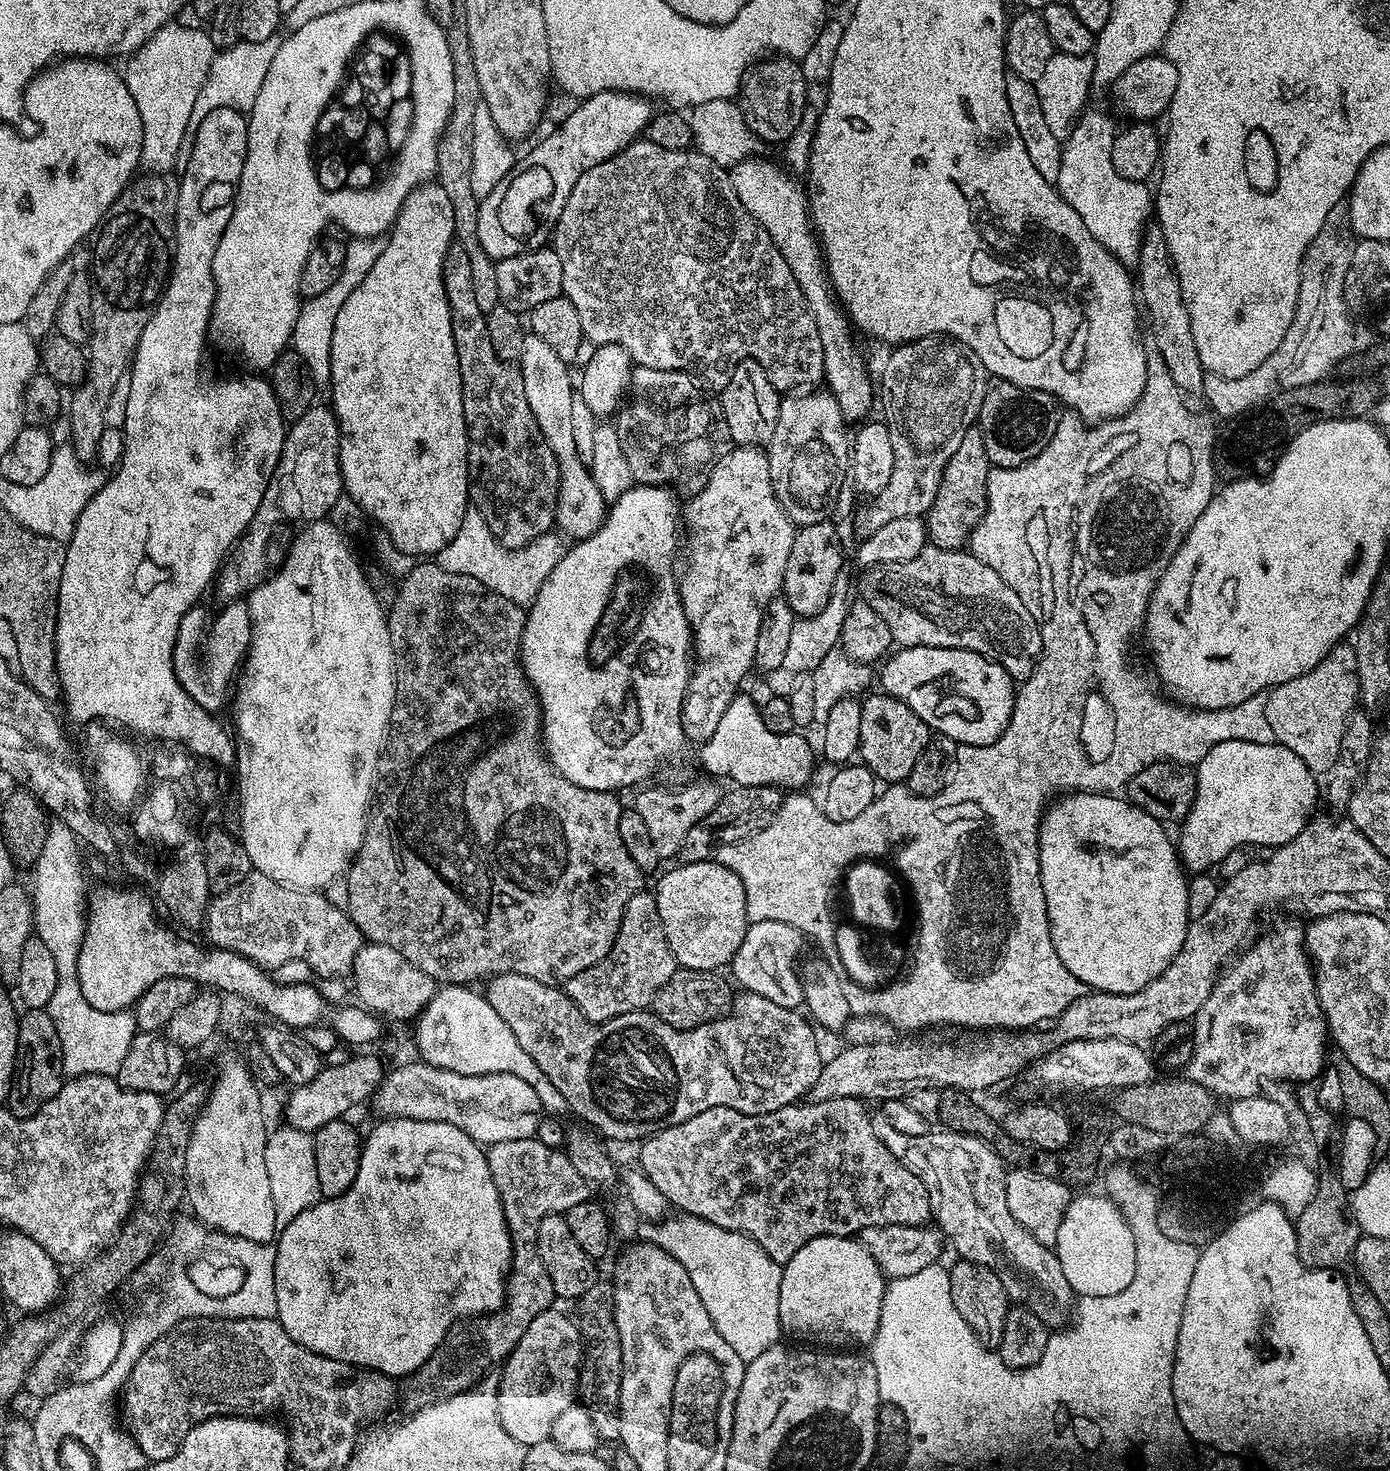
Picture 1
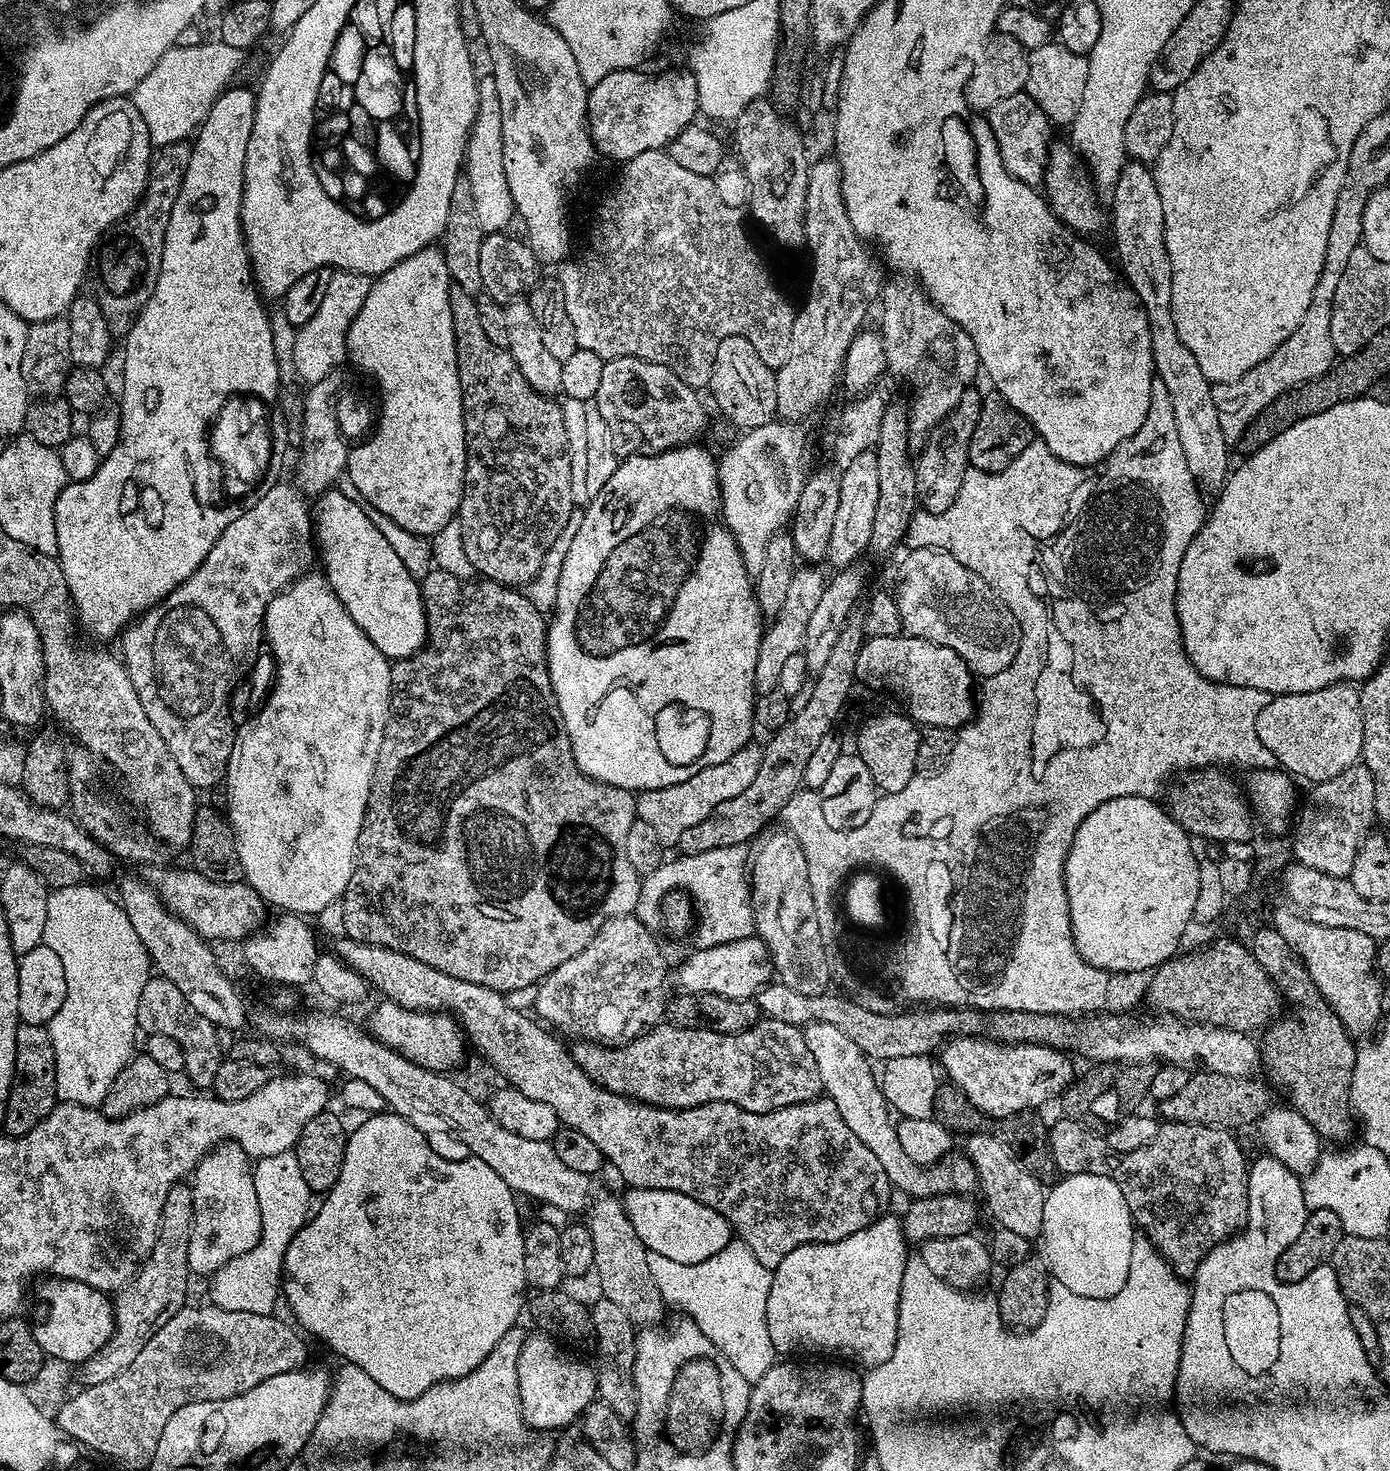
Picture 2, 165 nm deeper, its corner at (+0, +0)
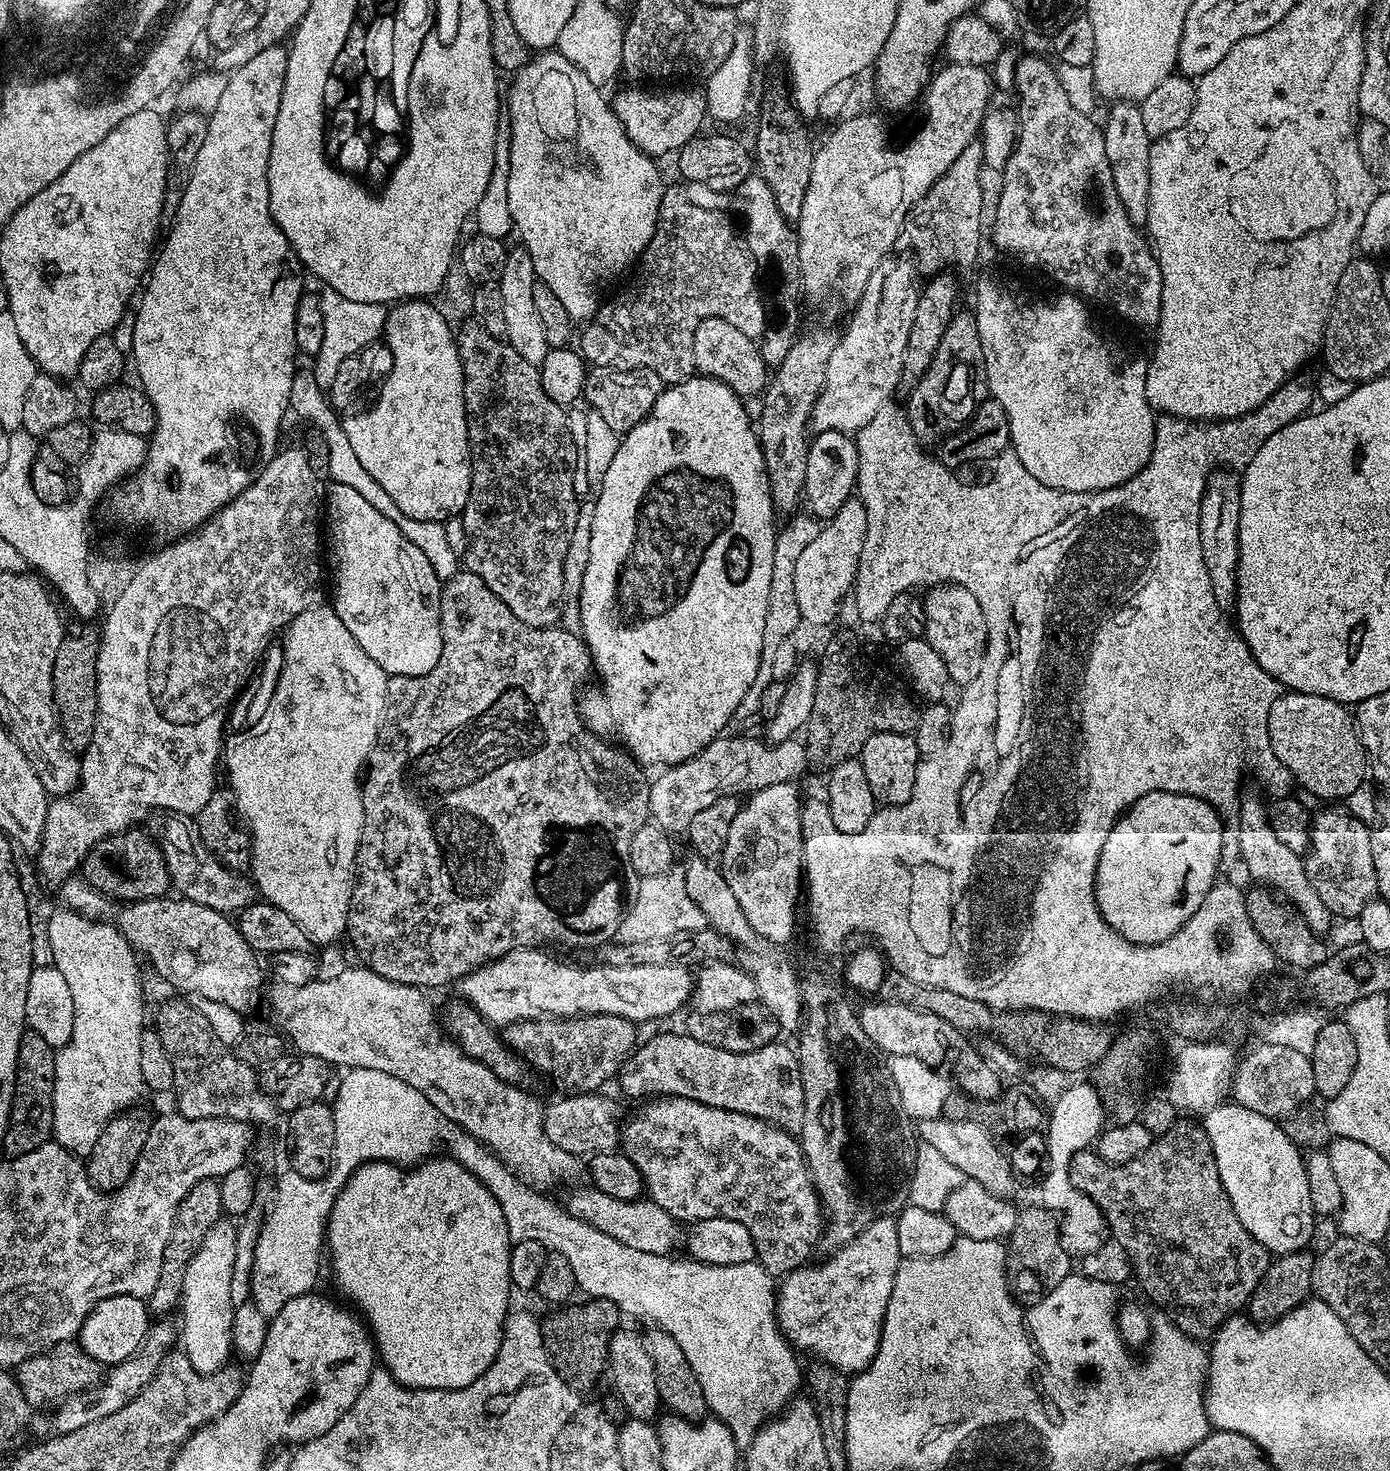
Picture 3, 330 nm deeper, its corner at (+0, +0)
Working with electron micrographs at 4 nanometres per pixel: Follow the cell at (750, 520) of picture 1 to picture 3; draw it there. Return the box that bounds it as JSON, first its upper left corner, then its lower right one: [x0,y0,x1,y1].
[810,255,918,434]

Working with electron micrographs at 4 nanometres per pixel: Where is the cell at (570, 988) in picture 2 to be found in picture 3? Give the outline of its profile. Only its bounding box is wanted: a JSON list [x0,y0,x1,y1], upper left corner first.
[502,1016,637,1094]

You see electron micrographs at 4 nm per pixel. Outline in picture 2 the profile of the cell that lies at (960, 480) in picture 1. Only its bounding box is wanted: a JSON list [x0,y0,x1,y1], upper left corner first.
[915,390,981,512]

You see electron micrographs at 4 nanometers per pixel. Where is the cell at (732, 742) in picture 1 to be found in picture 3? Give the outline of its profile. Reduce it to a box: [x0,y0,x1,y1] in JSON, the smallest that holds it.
[578,374,778,766]

